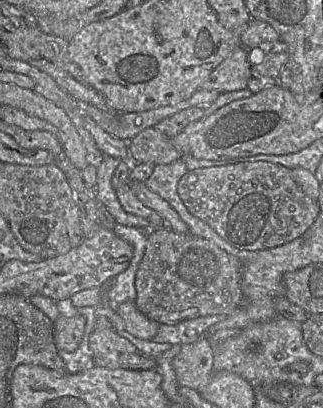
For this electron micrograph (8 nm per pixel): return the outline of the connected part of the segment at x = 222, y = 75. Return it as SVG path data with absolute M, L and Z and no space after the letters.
M239 45L210 73L200 89L220 93L246 89L251 70L248 49Z

